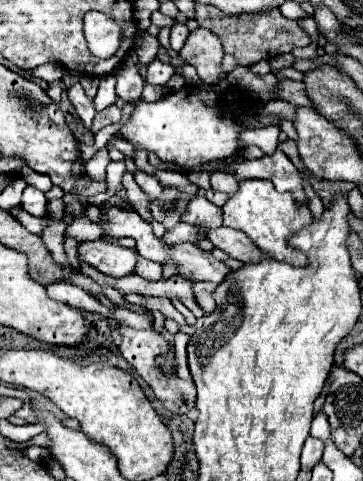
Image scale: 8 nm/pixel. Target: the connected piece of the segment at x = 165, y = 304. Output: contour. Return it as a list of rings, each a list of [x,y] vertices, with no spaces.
[[[133,293],[124,295],[123,298],[127,303],[142,305],[150,311],[160,312],[166,318],[175,320],[179,324],[180,331],[187,333],[189,336],[192,336],[196,332],[196,330],[198,330],[203,325],[204,322],[205,317],[201,317],[197,319],[197,323],[189,326],[186,323],[183,315],[173,306],[171,301],[167,298],[146,297]]]

